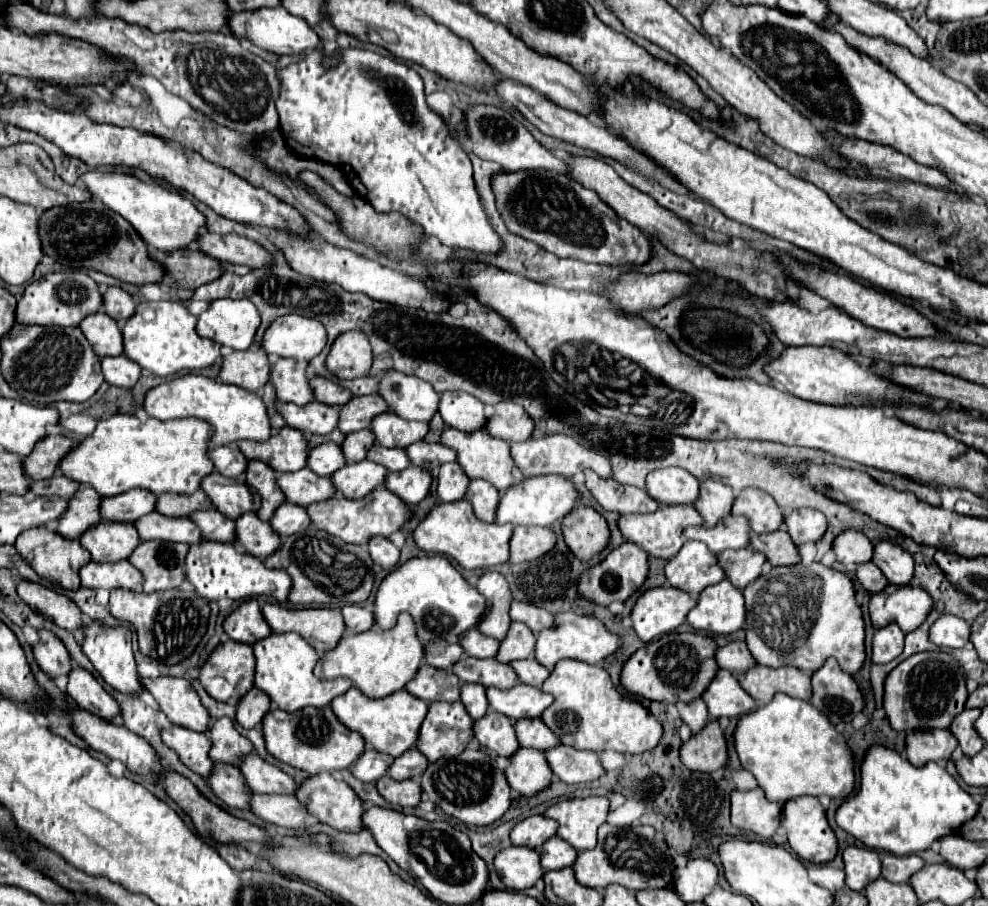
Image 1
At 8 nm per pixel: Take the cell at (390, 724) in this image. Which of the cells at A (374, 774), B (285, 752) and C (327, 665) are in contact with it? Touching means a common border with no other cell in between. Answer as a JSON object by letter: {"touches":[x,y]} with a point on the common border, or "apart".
{"A":{"touches":[380,751]},"B":{"touches":[348,726]},"C":{"touches":[376,698]}}

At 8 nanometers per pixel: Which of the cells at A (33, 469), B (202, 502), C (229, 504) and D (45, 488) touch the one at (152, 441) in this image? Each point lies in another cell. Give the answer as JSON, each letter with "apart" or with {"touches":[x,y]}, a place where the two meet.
{"A":{"touches":[65,456]},"B":{"touches":[178,493]},"C":{"touches":[204,477]},"D":{"touches":[69,477]}}

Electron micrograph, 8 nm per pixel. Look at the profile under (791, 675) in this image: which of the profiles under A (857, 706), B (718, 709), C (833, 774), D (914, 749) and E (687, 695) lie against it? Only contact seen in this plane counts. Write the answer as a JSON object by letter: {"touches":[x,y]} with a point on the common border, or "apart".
{"A":{"touches":[811,687]},"B":{"touches":[746,691]},"C":{"touches":[787,695]},"D":"apart","E":"apart"}

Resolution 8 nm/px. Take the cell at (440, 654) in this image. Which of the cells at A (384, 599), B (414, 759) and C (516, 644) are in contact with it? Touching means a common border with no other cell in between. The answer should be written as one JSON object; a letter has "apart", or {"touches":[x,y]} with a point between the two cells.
{"A":{"touches":[443,639]},"B":"apart","C":"apart"}

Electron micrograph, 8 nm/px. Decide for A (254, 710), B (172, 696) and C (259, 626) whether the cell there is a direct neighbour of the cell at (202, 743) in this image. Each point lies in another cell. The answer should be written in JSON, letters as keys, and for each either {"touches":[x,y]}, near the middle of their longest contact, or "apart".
{"A":"apart","B":{"touches":[189,729]},"C":"apart"}

